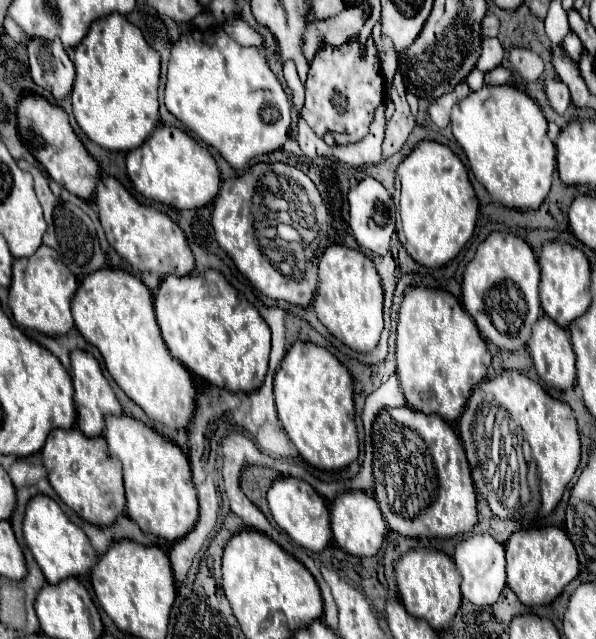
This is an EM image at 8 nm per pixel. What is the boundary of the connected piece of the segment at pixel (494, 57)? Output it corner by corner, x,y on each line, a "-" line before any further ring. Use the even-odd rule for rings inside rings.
484,38
482,54
480,54
476,68
482,72
490,72
492,68
500,66
502,56
504,56
504,50
502,50
502,44
498,42
498,38

